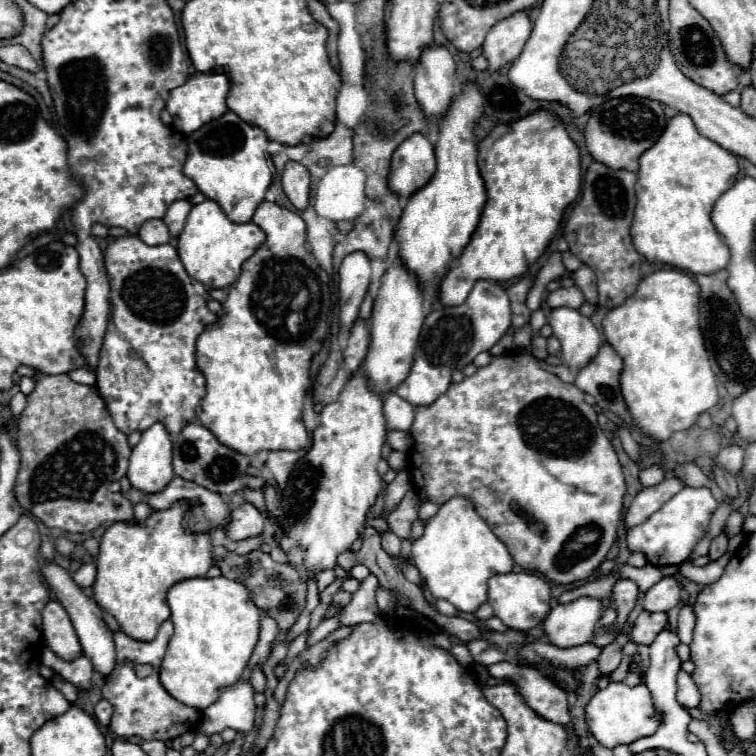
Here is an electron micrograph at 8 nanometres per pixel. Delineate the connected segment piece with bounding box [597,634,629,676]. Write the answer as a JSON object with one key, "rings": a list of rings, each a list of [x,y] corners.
{"rings":[[[619,634],[613,644],[609,644],[609,646],[603,648],[603,652],[601,652],[599,660],[597,660],[601,676],[609,676],[611,672],[617,670],[617,666],[621,664],[621,648],[627,642],[629,642],[629,636],[627,634]]]}

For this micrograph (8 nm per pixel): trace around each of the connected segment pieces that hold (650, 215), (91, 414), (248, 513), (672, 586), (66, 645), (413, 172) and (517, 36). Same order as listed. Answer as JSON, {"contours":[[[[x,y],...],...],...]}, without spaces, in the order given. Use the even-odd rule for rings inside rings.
{"contours":[[[[687,114],[673,116],[667,122],[659,140],[639,158],[639,172],[637,172],[639,180],[635,184],[637,208],[635,208],[635,224],[631,226],[637,252],[643,254],[653,264],[671,264],[691,274],[711,274],[723,270],[729,262],[729,248],[711,222],[711,210],[715,200],[727,188],[731,188],[737,172],[739,164],[735,154],[721,148],[717,142],[701,136],[691,116]]],[[[29,366],[17,368],[19,376],[35,378],[35,390],[27,396],[25,416],[17,430],[21,468],[15,480],[15,496],[49,528],[63,532],[93,532],[101,524],[131,520],[133,506],[123,494],[113,494],[109,484],[127,474],[131,446],[115,426],[107,402],[95,386],[77,384],[69,374],[43,374]]],[[[243,504],[231,512],[229,524],[225,526],[225,536],[227,540],[239,542],[245,538],[259,536],[263,530],[263,516],[253,504]]],[[[671,576],[661,578],[639,600],[641,610],[647,610],[647,612],[669,612],[677,602],[679,602],[679,584]]],[[[49,602],[43,608],[43,636],[47,646],[63,660],[71,660],[71,656],[79,656],[81,652],[71,618],[59,602]]],[[[423,134],[409,136],[391,158],[387,186],[401,198],[409,198],[435,176],[435,150]]],[[[515,12],[515,16],[495,24],[495,28],[491,28],[483,42],[483,56],[489,62],[487,72],[497,72],[505,64],[513,62],[523,50],[523,44],[527,42],[529,34],[531,20],[527,12]]]]}

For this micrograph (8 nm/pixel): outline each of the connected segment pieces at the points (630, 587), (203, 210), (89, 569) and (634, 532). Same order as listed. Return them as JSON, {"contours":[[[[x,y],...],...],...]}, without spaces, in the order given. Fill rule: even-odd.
{"contours":[[[[621,580],[621,582],[615,584],[613,594],[611,594],[611,602],[615,602],[615,608],[619,612],[617,622],[615,622],[617,628],[621,628],[621,624],[627,620],[627,616],[633,610],[637,598],[639,598],[639,588],[633,580]]],[[[205,200],[191,208],[187,216],[187,224],[177,238],[177,252],[187,270],[187,274],[207,288],[227,288],[233,284],[241,272],[241,264],[259,248],[265,240],[265,232],[253,224],[235,224],[227,220],[217,202]]],[[[83,564],[75,574],[73,574],[73,580],[75,580],[75,584],[77,586],[83,586],[83,588],[87,588],[87,586],[91,586],[93,582],[95,582],[95,564]]],[[[685,486],[669,502],[665,502],[659,512],[655,512],[643,524],[629,530],[627,546],[631,552],[643,550],[647,560],[655,566],[671,566],[671,564],[677,566],[689,558],[697,540],[705,536],[705,528],[711,520],[711,514],[717,510],[717,506],[719,502],[713,498],[709,488]]]]}

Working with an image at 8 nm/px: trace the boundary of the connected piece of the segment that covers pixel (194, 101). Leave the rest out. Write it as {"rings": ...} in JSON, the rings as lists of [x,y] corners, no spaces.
{"rings":[[[197,72],[183,86],[173,88],[169,92],[167,112],[173,116],[175,130],[183,134],[191,134],[199,130],[203,124],[207,124],[207,120],[217,120],[219,116],[223,116],[227,112],[227,104],[225,104],[227,92],[229,92],[229,78],[217,72],[207,72],[207,74]]]}

